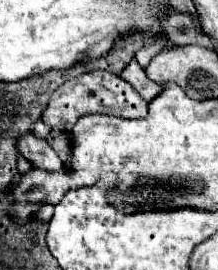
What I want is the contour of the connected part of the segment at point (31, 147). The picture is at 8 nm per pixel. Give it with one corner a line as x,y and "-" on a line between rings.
27,133
27,139
19,137
17,139
17,149
33,167
39,167
39,169
45,169
45,171
63,169
63,161
49,147
49,143
45,139
35,137
33,133

